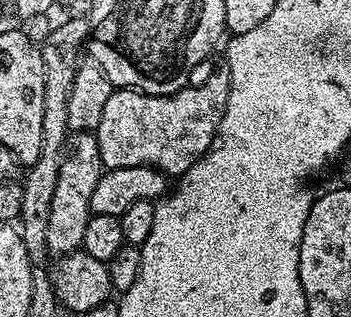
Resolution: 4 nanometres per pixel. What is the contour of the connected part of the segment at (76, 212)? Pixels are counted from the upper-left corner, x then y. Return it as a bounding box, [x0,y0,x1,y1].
[47,132,103,255]

